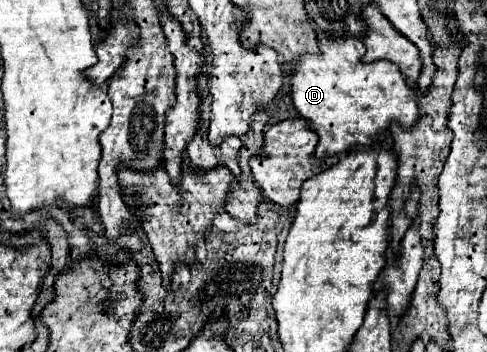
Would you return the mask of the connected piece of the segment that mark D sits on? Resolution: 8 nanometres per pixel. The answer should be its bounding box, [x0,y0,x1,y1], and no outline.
[290,32,420,158]

